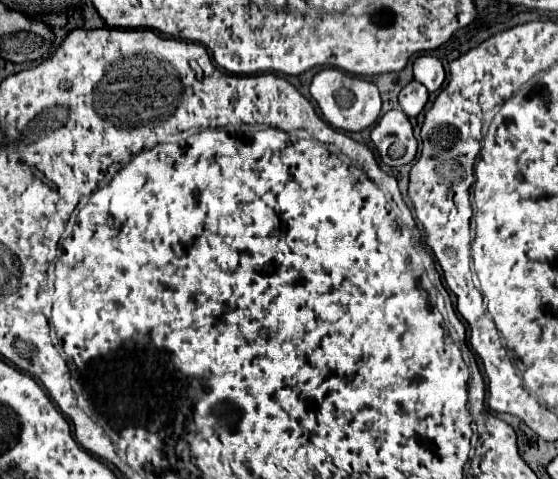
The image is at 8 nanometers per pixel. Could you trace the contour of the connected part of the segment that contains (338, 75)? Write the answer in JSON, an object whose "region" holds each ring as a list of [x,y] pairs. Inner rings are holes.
{"region":[[[323,68],[315,74],[311,82],[311,96],[317,102],[323,118],[337,130],[343,132],[361,132],[367,126],[375,124],[381,114],[381,96],[373,82],[367,82],[359,76],[345,74],[337,68]]]}

